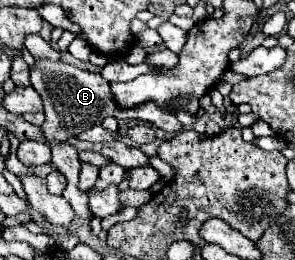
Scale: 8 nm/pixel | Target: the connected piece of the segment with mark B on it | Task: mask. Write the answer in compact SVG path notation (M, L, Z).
M36 58L36 64L30 66L30 84L42 96L42 102L44 102L46 120L40 128L42 128L42 134L46 136L46 140L48 140L48 146L52 148L52 166L68 178L68 186L66 186L62 196L70 202L74 212L82 218L92 218L92 212L88 210L86 192L76 188L80 160L78 160L78 150L74 150L70 144L66 144L66 140L70 136L76 136L82 130L86 130L88 122L102 122L106 116L144 120L144 122L150 122L152 126L156 126L160 130L166 130L166 132L180 132L182 130L182 124L176 120L176 114L172 110L166 110L166 108L154 104L154 102L140 104L138 108L118 108L118 104L114 104L114 96L110 92L110 82L108 80L104 80L96 72L80 70L80 68L64 64L60 60L54 62L54 60L48 60L48 58Z

